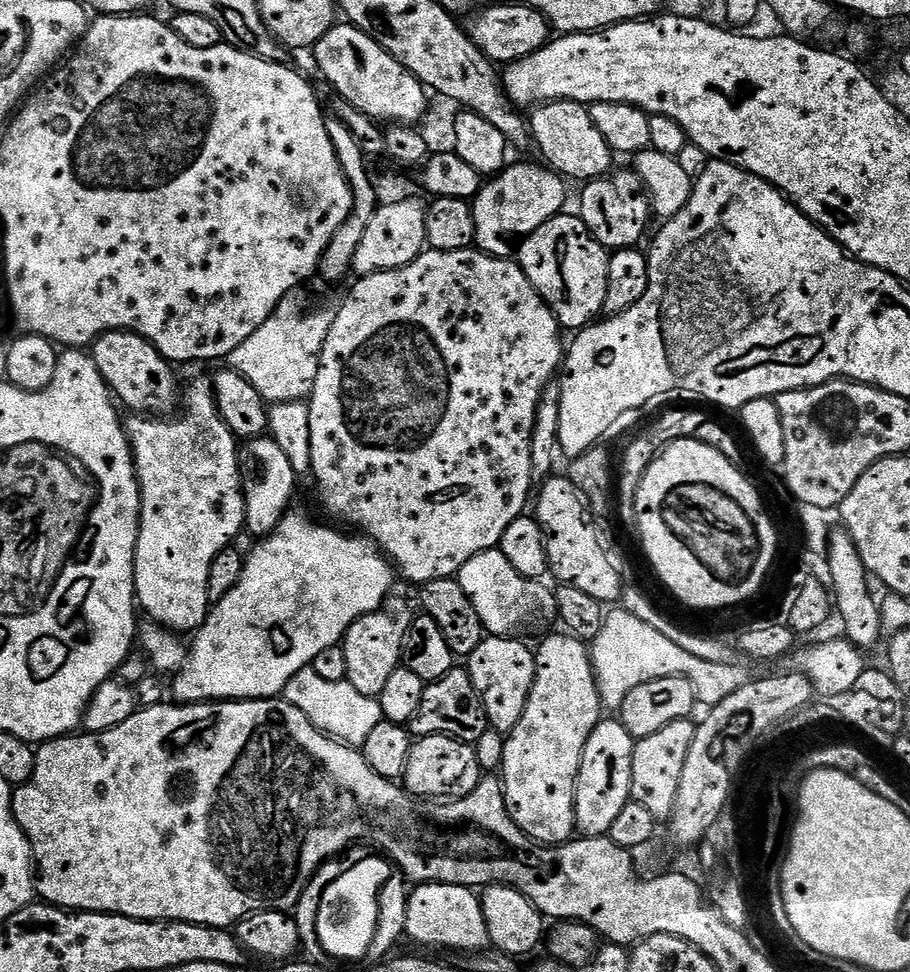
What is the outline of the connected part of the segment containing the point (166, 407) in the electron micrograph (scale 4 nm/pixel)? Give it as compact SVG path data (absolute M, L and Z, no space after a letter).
M105 332L91 347L90 355L113 395L123 407L134 411L132 413L168 418L179 409L182 388L178 386L176 370L144 336L134 332Z

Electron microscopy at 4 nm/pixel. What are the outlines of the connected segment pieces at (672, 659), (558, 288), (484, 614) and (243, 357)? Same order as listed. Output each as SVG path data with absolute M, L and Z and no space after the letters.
M623 606L613 607L605 615L598 638L591 641L590 655L598 694L605 705L619 706L634 686L642 686L658 678L685 676L696 692L697 701L701 705L711 706L722 702L722 698L730 698L734 690L742 690L750 679L750 673L744 668L736 668L735 663L706 662L706 658L698 658L682 650L682 646L670 642L670 638L654 630L654 626L646 626L642 618L634 618L634 614L627 612Z
M561 214L550 218L550 222L538 226L538 230L534 230L534 234L525 236L518 248L518 263L526 274L526 278L530 278L530 282L535 286L536 293L552 309L561 329L580 330L593 323L604 312L604 303L608 293L608 258L610 252L592 237L592 233L589 232L579 215L568 215Z
M499 547L491 548L476 554L470 562L462 566L456 579L466 591L466 596L474 603L474 608L478 616L482 619L485 631L491 636L513 637L520 634L520 631L526 632L530 629L538 630L551 624L557 619L557 598L555 591L548 588L545 581L532 580L525 578L510 565L510 560L499 550Z
M299 291L286 294L274 314L270 314L270 318L266 318L266 322L262 322L262 326L258 326L258 330L226 358L235 372L242 374L269 405L291 400L307 401L318 378L320 351L326 342L326 334L330 334L333 313L324 308L311 312L300 295Z

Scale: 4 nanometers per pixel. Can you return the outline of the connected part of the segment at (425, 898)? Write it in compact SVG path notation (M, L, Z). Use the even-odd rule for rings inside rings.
M417 883L408 893L405 933L407 939L416 944L425 944L428 948L449 948L463 954L483 952L490 944L480 896L473 889L457 884Z

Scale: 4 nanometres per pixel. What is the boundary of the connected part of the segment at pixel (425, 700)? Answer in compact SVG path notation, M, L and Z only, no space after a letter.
M453 666L442 678L431 681L422 694L418 714L414 714L410 725L413 737L445 736L461 740L463 744L475 745L482 734L490 731L488 715L482 698L470 678L467 667Z

